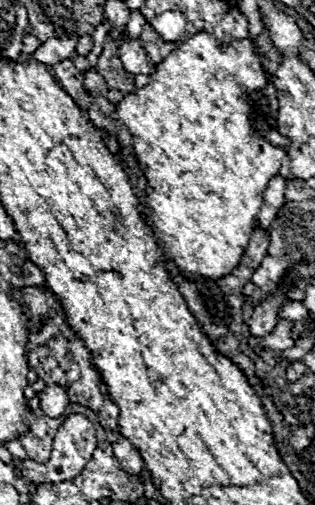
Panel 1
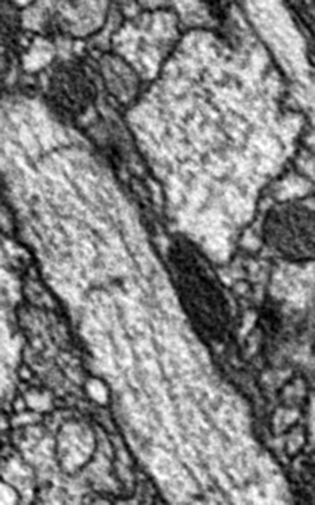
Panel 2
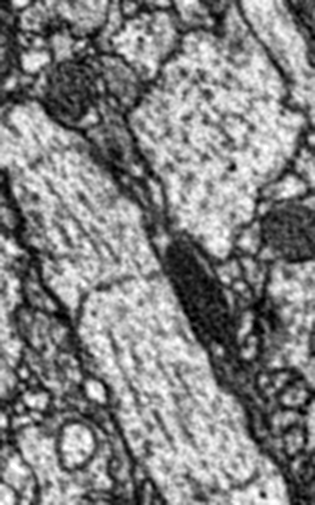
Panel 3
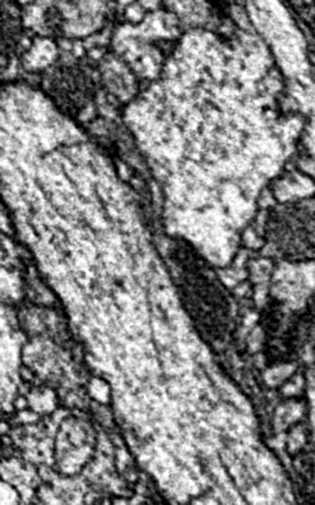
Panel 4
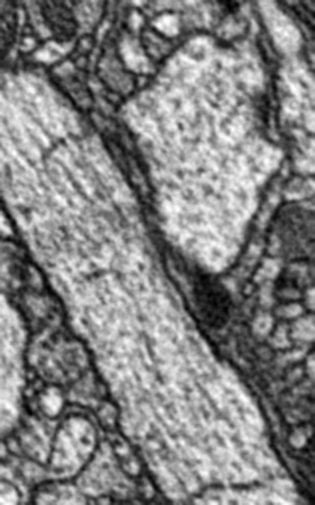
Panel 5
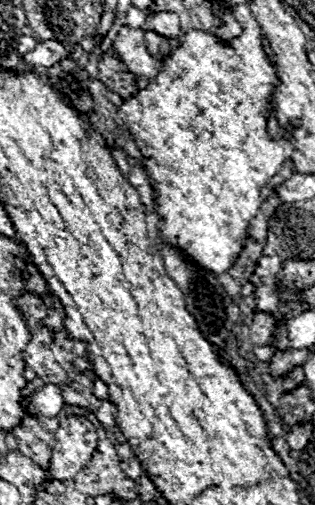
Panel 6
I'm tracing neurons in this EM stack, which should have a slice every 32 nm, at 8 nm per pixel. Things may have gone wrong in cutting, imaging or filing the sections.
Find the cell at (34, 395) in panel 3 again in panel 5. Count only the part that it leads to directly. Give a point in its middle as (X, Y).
(51, 400)

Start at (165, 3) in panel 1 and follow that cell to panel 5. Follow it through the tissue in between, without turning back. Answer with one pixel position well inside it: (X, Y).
(201, 14)

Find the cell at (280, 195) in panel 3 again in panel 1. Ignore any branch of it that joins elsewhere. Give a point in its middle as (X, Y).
(298, 190)

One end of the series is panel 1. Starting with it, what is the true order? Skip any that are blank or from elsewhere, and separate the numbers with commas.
1, 5, 6, 4, 2, 3

